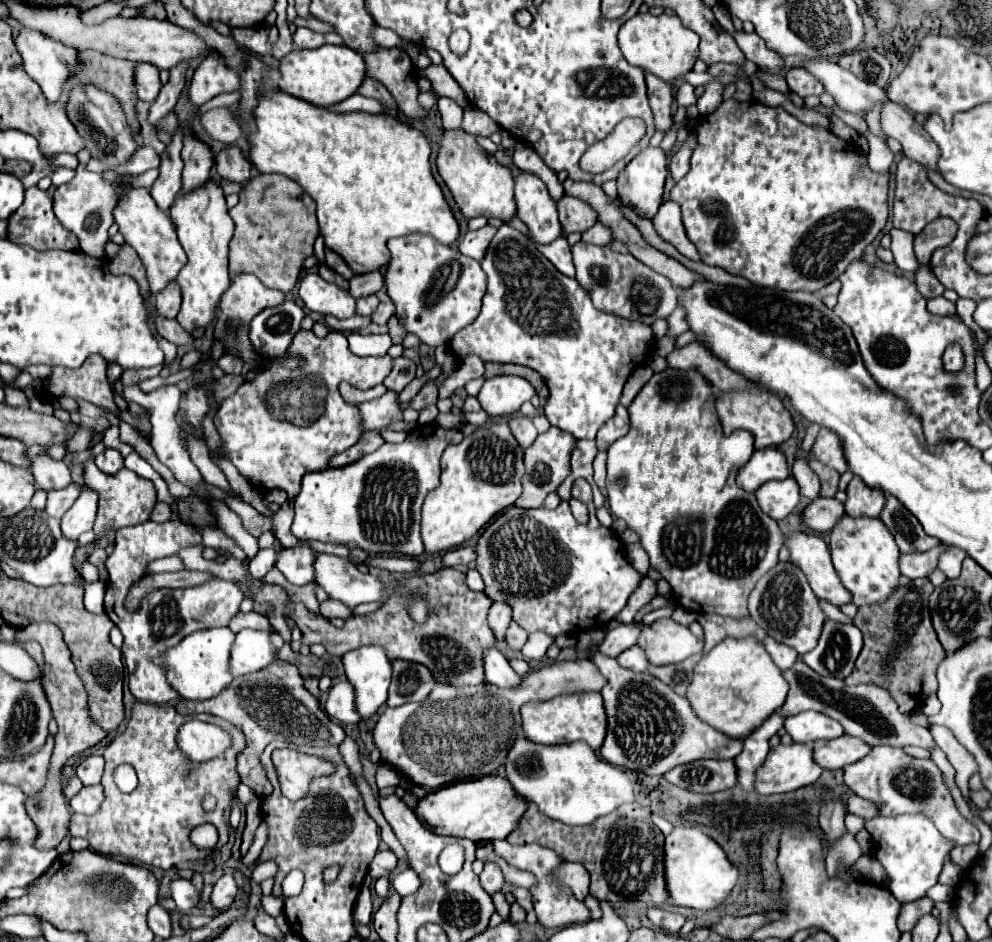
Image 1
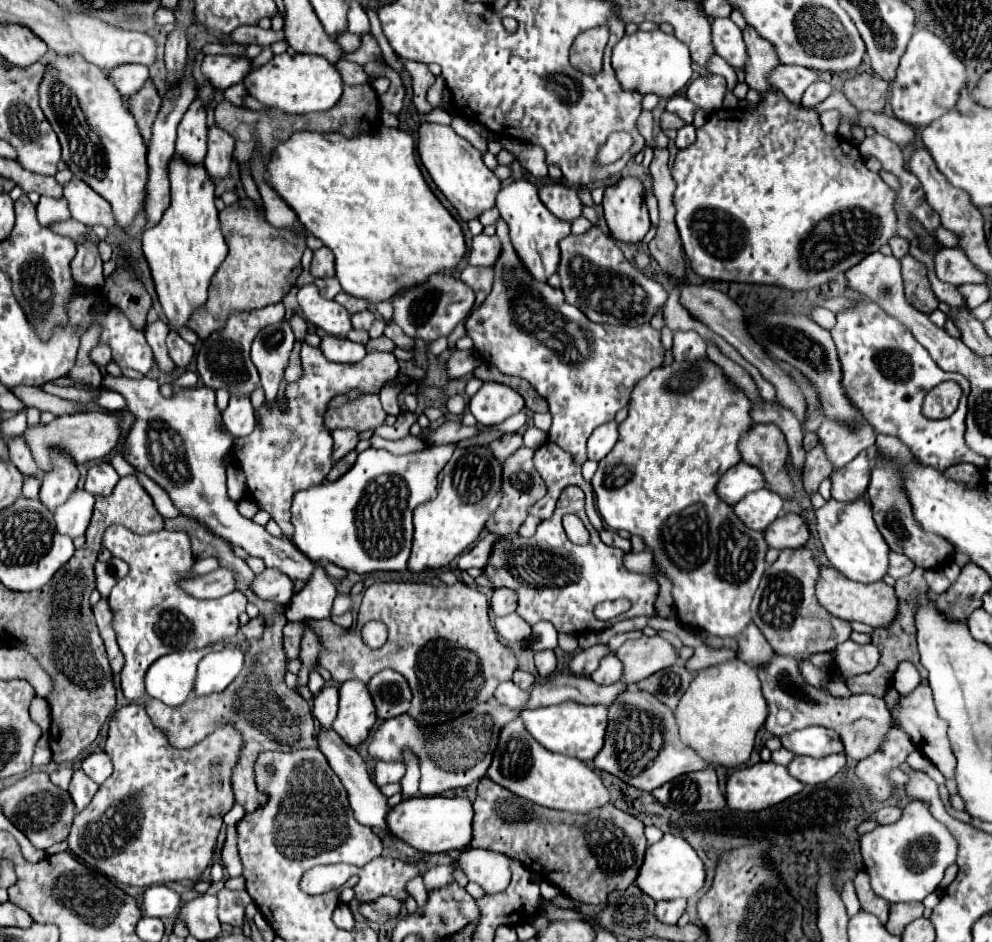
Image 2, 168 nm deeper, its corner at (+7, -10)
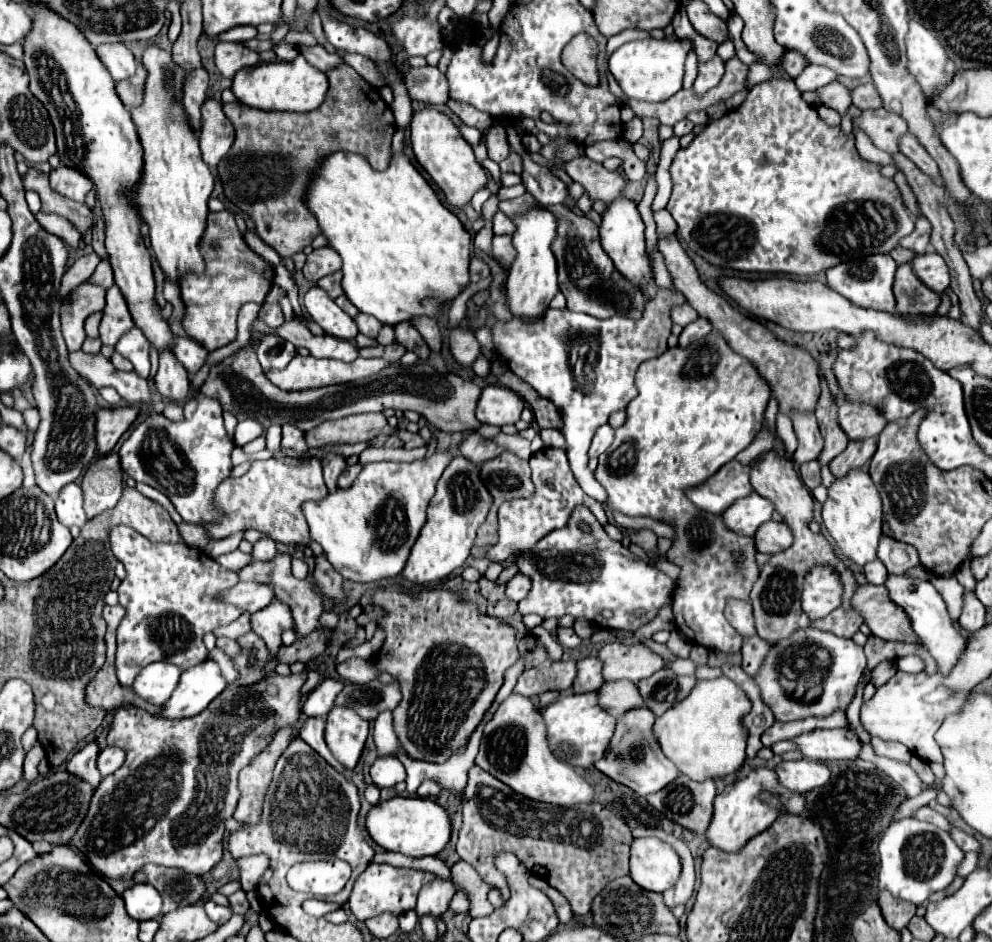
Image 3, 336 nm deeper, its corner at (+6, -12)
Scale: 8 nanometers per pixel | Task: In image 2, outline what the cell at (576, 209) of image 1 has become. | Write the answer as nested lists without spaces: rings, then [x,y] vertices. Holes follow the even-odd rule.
[[[547,184],[539,188],[539,198],[559,220],[569,224],[583,214],[583,204],[575,188],[567,188],[563,184]]]

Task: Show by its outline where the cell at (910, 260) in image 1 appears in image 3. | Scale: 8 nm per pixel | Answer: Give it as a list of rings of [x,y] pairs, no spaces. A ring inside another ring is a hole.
[[[918,218],[914,232],[910,236],[906,236],[900,242],[900,246],[910,248],[916,254],[922,254],[924,252],[924,244],[928,244],[928,240],[930,240],[930,222],[926,218]]]

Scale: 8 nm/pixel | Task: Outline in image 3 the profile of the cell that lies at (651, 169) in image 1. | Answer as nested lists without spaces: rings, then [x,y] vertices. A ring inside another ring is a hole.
[[[620,196],[612,204],[608,204],[608,210],[604,212],[602,224],[600,224],[600,242],[602,242],[602,248],[606,250],[606,254],[612,258],[616,270],[624,278],[634,282],[634,286],[642,288],[644,284],[648,284],[654,278],[648,254],[646,254],[646,246],[644,246],[644,222],[632,200]]]

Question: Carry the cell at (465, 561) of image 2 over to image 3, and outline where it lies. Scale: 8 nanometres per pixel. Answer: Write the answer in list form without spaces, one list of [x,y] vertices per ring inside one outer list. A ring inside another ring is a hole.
[[[542,448],[530,458],[530,468],[532,468],[532,482],[536,486],[534,494],[530,498],[518,498],[518,500],[508,500],[500,506],[498,518],[500,518],[500,540],[496,546],[488,548],[486,558],[492,562],[504,562],[508,558],[518,558],[522,552],[530,550],[540,538],[550,534],[552,530],[564,528],[570,520],[570,514],[574,508],[584,506],[590,508],[590,512],[596,516],[596,520],[604,526],[606,520],[606,510],[600,502],[594,502],[576,482],[566,452],[558,448]]]

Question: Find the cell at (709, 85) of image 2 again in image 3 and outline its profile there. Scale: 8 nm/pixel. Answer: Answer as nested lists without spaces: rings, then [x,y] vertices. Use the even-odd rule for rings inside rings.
[[[716,54],[708,62],[698,62],[698,76],[694,80],[694,92],[704,94],[706,90],[714,88],[724,74],[724,60]]]

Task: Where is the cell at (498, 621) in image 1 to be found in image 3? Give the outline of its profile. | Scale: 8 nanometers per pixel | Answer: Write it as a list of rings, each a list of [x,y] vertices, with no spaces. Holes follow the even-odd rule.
[[[516,574],[508,584],[506,584],[506,596],[514,602],[520,602],[526,598],[526,594],[530,592],[530,578],[526,578],[526,574]]]

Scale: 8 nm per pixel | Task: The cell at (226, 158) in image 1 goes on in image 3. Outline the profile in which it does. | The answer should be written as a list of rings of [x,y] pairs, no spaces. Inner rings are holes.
[[[208,98],[202,104],[202,126],[198,132],[202,160],[216,168],[234,142],[234,126],[222,112],[222,102]]]

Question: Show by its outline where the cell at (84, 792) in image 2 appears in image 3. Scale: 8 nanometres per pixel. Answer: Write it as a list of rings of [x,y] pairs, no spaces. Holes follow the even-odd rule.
[[[88,742],[82,750],[78,750],[70,762],[68,762],[68,770],[76,776],[80,776],[82,780],[90,782],[94,788],[100,784],[102,776],[98,774],[98,768],[96,768],[96,758],[98,758],[98,752],[100,752],[100,746],[98,742]]]

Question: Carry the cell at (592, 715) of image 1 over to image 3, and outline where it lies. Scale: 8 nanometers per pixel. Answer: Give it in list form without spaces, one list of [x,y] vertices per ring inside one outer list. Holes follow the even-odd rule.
[[[598,690],[590,694],[568,694],[552,702],[544,710],[544,722],[548,728],[550,750],[562,760],[566,760],[568,756],[568,762],[580,768],[590,768],[598,758],[602,758],[616,724],[616,720],[598,706]]]

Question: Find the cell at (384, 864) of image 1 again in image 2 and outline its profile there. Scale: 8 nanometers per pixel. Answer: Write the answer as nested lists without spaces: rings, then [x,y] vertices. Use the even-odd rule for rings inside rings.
[[[375,858],[359,868],[359,882],[353,888],[359,902],[375,900],[383,894],[389,894],[397,900],[405,900],[405,884],[415,878],[419,868],[415,864],[397,860],[397,858]]]

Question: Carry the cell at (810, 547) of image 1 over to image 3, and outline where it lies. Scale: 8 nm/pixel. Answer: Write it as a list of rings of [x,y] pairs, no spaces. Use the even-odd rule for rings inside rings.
[[[858,586],[852,600],[852,606],[864,616],[874,636],[884,640],[920,644],[918,636],[910,626],[910,618],[906,618],[906,612],[890,600],[888,590],[884,586]]]

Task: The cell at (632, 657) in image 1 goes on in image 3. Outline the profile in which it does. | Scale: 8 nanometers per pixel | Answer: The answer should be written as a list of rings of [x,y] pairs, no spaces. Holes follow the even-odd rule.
[[[580,658],[578,674],[572,682],[572,692],[582,694],[590,690],[598,690],[602,686],[602,662],[598,658]]]

